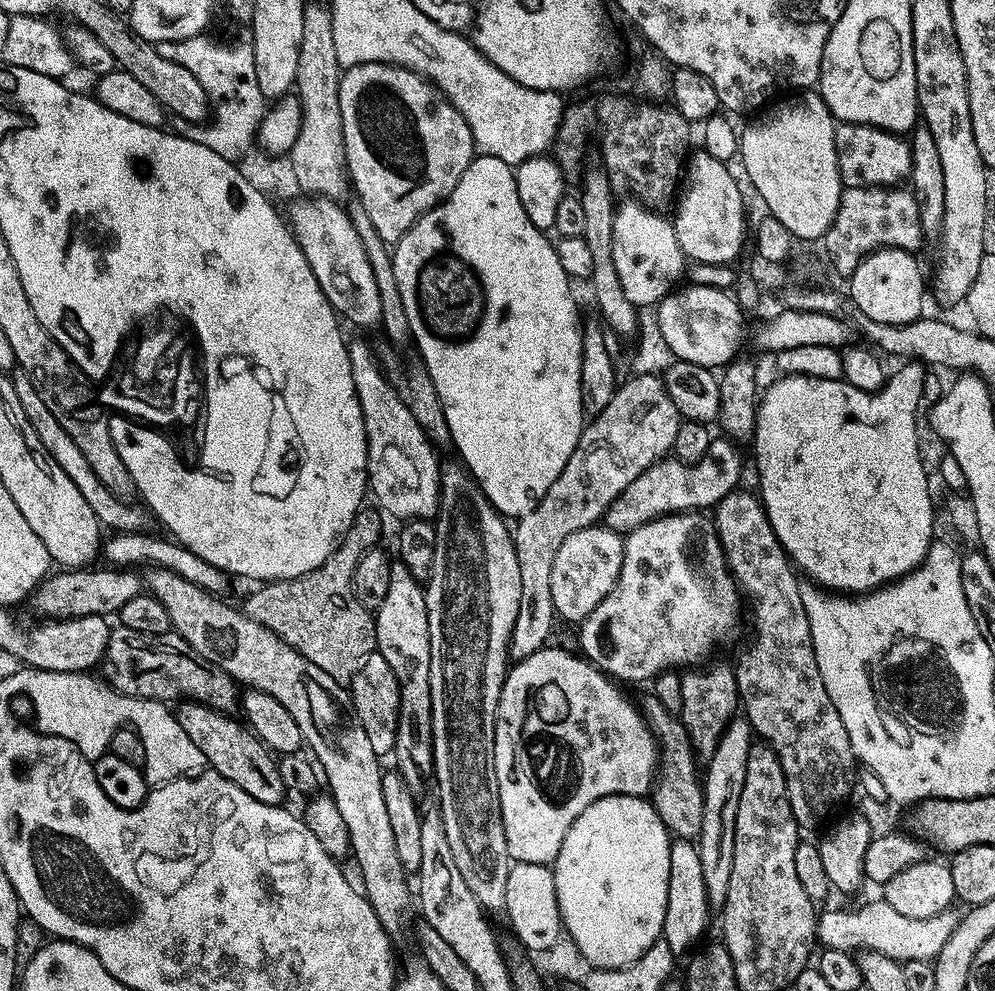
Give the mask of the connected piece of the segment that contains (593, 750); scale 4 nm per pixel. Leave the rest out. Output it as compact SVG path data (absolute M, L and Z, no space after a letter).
M545 646L530 654L525 660L517 660L508 669L504 678L504 685L500 688L500 701L496 711L496 729L494 730L494 770L498 782L498 802L502 814L502 826L506 830L506 846L513 861L534 862L535 864L551 865L558 858L558 850L562 850L562 842L570 830L570 826L594 802L598 802L607 796L643 796L647 797L654 787L654 781L658 776L658 747L657 737L647 720L644 719L641 709L636 708L624 697L625 690L616 680L609 678L593 663L579 655L571 656L560 648Z

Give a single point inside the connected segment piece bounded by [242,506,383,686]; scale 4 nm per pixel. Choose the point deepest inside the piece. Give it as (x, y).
(317, 614)

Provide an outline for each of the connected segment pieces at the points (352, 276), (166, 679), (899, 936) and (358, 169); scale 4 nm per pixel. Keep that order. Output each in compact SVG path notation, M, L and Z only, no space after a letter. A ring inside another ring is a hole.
M300 198L286 211L290 221L292 235L296 244L306 254L306 262L310 262L310 270L314 270L314 278L318 278L318 286L322 286L322 294L326 294L329 304L352 324L360 328L372 328L381 323L382 298L378 298L378 282L374 282L374 270L370 270L370 258L366 258L366 250L362 246L362 238L358 238L358 230L354 230L354 222L347 211L340 209L335 200L323 198Z
M113 627L104 651L103 668L103 679L117 692L123 696L137 696L139 700L180 702L187 698L229 714L237 711L242 700L241 689L232 676L217 664L202 659L173 631L157 636L143 636L129 628Z
M876 898L873 904L866 905L864 912L858 913L857 916L851 916L848 912L821 911L816 922L816 939L824 948L833 948L843 952L864 949L869 952L886 954L891 960L901 962L905 960L932 962L939 957L946 938L950 938L950 934L956 929L958 916L957 913L954 913L955 911L949 910L942 914L934 914L934 918L906 918L906 914L898 914L898 910L890 906L890 902L886 902L883 898Z
M359 64L343 69L338 86L342 110L344 162L354 187L358 206L366 210L374 230L389 246L394 246L429 210L444 203L458 186L466 166L474 158L476 144L470 126L449 100L437 92L427 76L420 76L397 64Z

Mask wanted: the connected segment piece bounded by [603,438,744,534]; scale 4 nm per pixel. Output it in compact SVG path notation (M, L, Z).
M721 439L713 442L708 447L708 455L696 464L683 464L682 461L675 458L665 458L651 464L645 472L638 474L638 478L634 478L634 482L630 482L630 486L626 486L626 490L609 506L608 511L604 513L603 523L618 533L627 534L650 520L656 520L669 514L715 509L717 502L737 491L739 484L736 483L739 482L740 471L744 468L744 460L740 457L739 450L735 448L737 445L731 439Z

